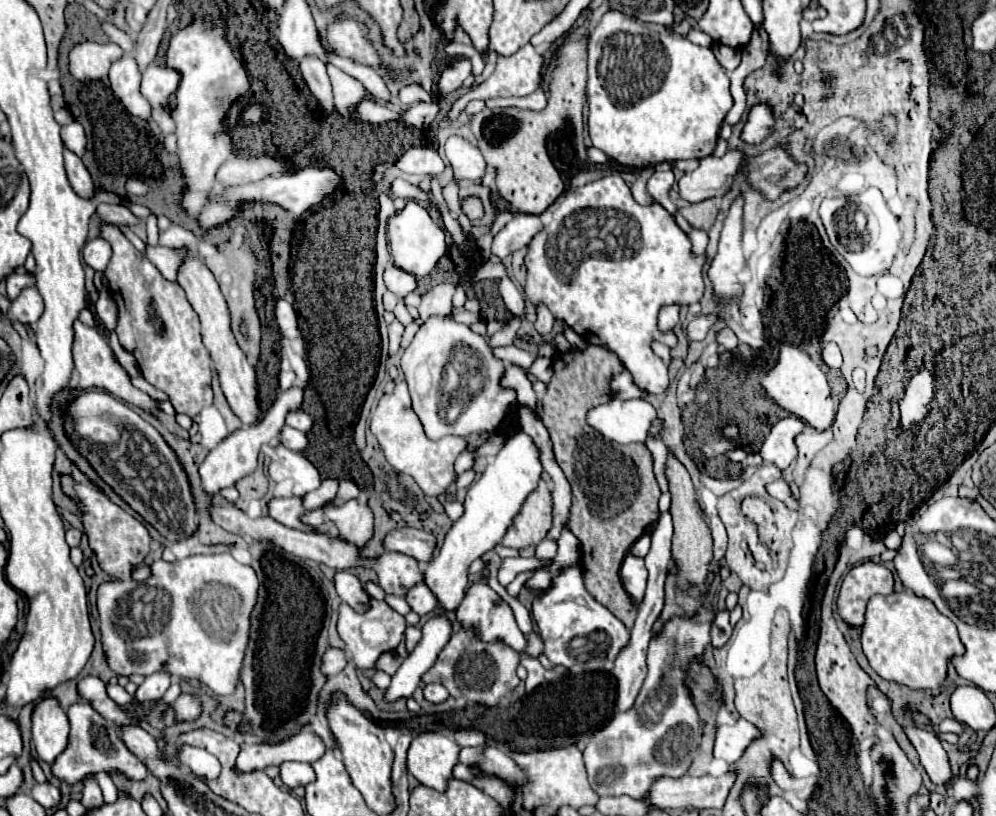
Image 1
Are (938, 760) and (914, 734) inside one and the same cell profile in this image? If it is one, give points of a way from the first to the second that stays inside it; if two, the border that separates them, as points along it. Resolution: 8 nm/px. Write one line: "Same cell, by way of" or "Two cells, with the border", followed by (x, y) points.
Same cell, by way of (924, 736)

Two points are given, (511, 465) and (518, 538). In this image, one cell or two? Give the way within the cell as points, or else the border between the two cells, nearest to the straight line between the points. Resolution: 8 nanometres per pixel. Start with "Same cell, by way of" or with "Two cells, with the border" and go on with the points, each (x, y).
Two cells, with the border (501, 543), (507, 530), (511, 528), (515, 516), (520, 512), (526, 497), (537, 487), (541, 479)

